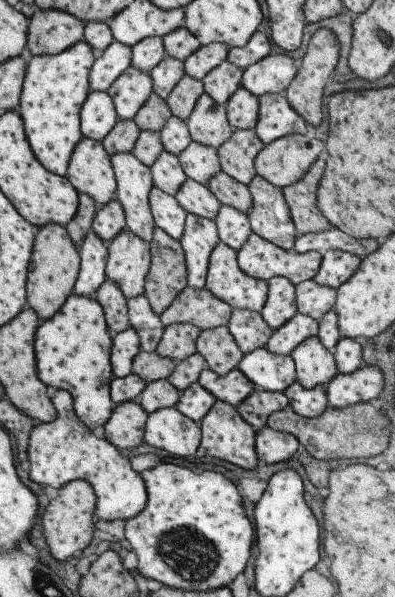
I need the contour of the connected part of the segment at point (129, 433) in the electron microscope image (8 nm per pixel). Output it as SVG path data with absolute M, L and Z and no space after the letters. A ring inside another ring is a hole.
M139 400L125 401L116 405L109 420L104 424L104 438L118 449L139 446L144 442L148 415Z

